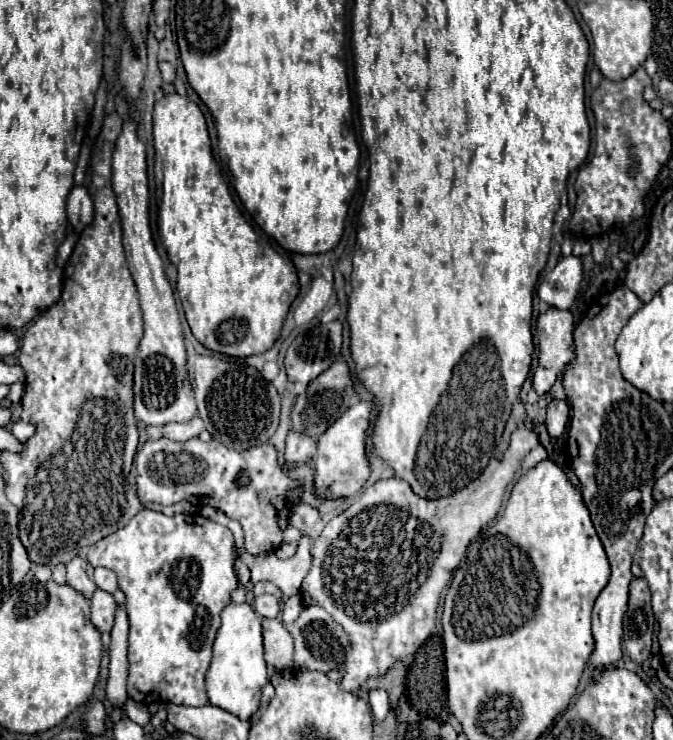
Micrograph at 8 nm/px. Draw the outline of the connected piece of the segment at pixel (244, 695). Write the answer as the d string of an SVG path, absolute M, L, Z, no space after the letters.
M231 603L221 613L221 627L213 643L213 659L205 675L205 689L209 703L239 715L239 719L251 719L261 705L261 687L267 683L267 667L263 659L261 619L251 605Z

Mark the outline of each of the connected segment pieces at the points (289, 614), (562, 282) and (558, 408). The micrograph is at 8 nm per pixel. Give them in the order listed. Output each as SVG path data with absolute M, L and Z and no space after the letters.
M295 595L291 599L285 599L285 605L283 605L283 621L285 623L293 623L299 617L301 609L303 609L303 601L301 601L299 595Z
M577 255L561 257L555 269L541 277L537 295L551 307L569 309L577 297L581 279L583 279L581 257Z
M553 399L547 407L547 431L551 437L561 437L569 421L569 405L561 399Z

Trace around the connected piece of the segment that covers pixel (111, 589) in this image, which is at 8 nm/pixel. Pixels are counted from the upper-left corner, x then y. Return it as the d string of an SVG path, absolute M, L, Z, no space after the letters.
M96 568L94 581L99 589L103 589L107 593L115 593L115 589L117 589L117 577L115 577L112 570L107 568Z

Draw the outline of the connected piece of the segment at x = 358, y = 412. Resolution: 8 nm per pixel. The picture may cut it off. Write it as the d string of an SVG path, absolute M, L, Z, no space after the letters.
M357 401L317 439L317 453L313 455L315 465L313 493L319 499L353 497L355 493L361 491L361 487L369 479L371 469L365 457L365 433L369 429L371 407L373 407L371 401Z

